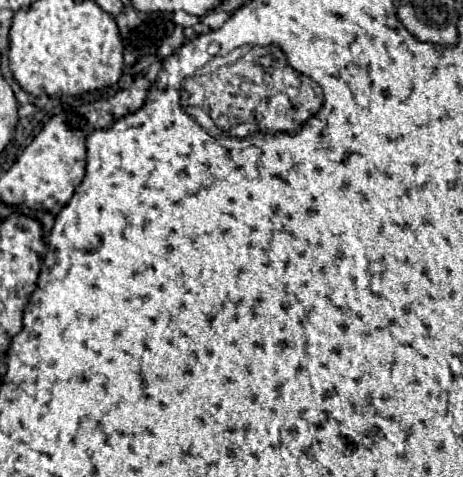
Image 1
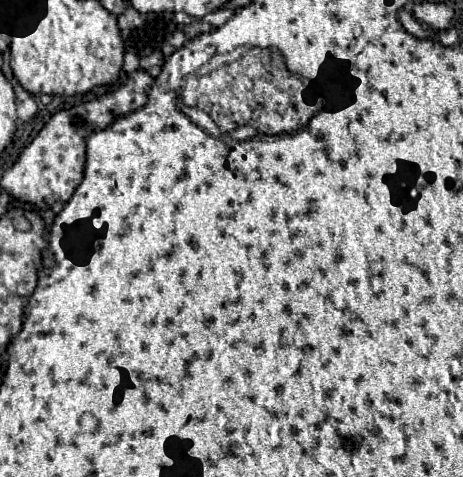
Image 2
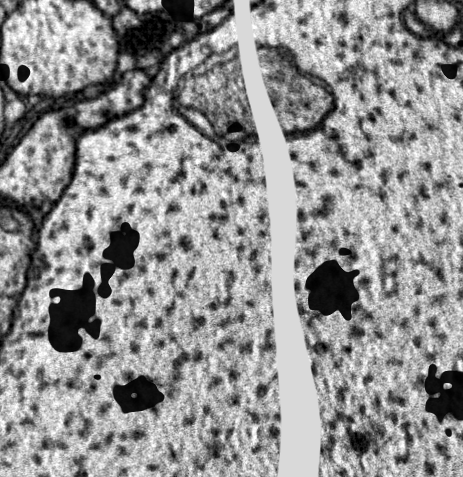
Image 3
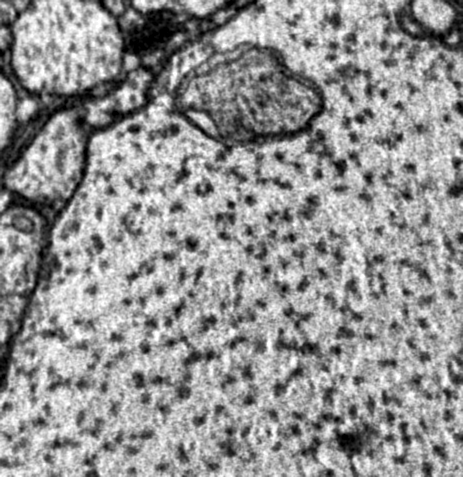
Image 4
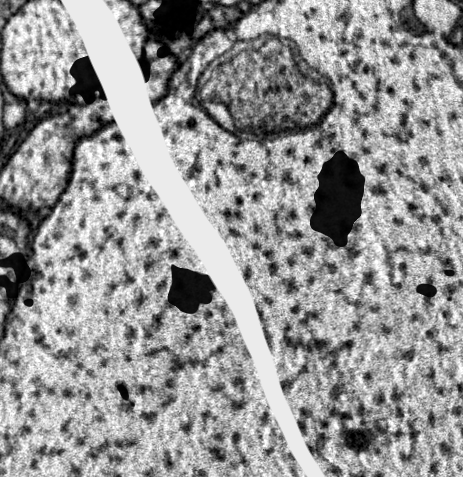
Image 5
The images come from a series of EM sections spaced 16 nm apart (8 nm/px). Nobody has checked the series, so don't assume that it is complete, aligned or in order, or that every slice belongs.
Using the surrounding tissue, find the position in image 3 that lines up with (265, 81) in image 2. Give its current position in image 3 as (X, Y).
(275, 80)

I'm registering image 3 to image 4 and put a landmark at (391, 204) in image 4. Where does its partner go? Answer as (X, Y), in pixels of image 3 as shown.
(407, 203)

